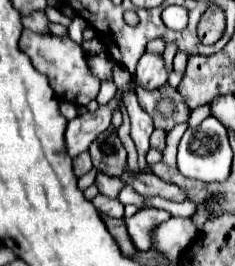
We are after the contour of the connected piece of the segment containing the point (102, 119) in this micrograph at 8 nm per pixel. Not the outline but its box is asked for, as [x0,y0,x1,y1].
[64,92,122,158]

